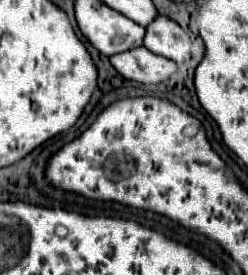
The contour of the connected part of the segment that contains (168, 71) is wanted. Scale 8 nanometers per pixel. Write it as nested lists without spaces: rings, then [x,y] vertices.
[[[143,46],[123,54],[115,54],[111,58],[111,64],[123,78],[139,84],[159,84],[171,78],[177,70],[177,64],[173,60],[157,56]]]

